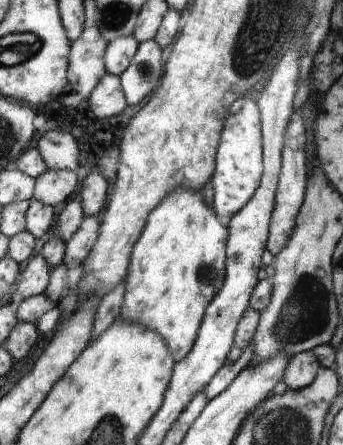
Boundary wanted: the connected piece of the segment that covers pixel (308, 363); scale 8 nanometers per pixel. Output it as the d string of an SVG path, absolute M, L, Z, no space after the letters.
M312 351L296 353L288 359L283 381L288 389L301 389L310 386L316 378L320 364Z

